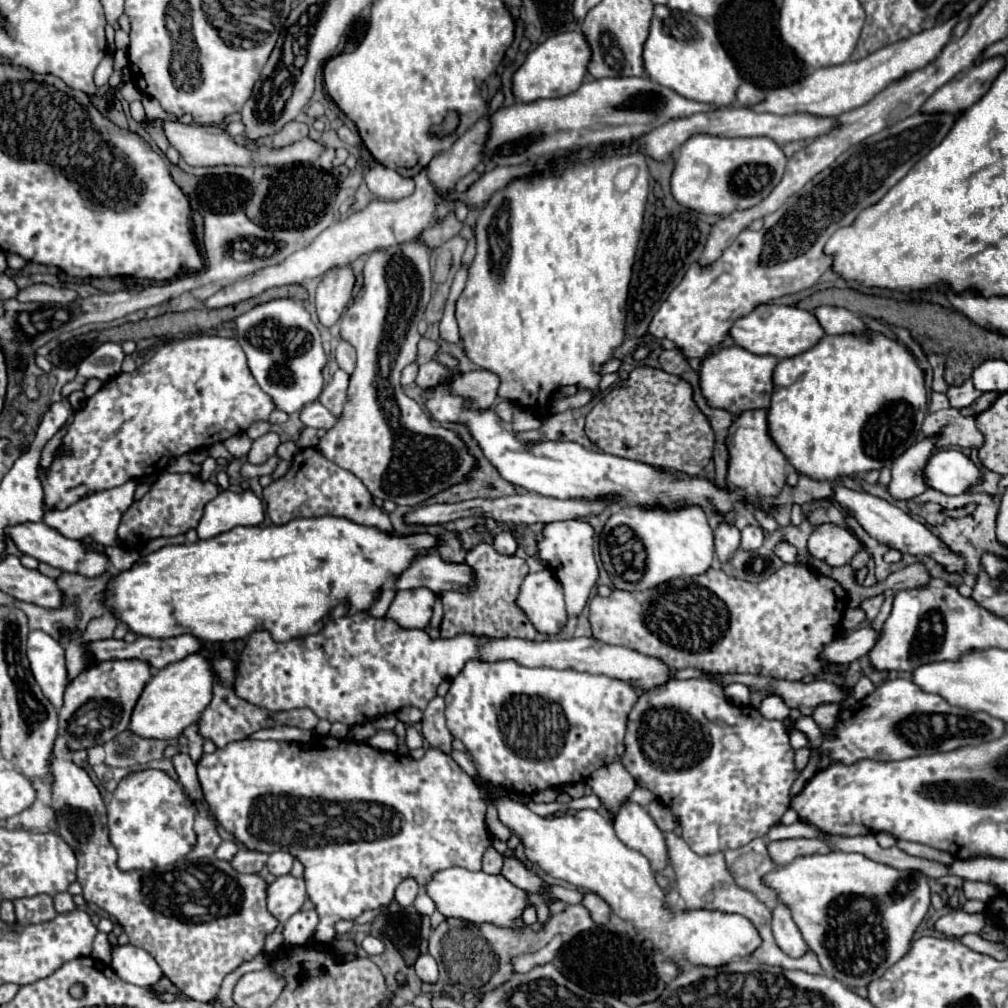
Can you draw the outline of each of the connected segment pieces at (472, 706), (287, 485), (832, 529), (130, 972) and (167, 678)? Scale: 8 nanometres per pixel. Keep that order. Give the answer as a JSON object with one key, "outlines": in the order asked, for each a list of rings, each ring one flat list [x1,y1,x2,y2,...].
{"outlines":[[[471,659,451,681,451,687,445,695,445,717,449,731,453,737,463,741,481,777,509,789,511,793,533,795,547,787,583,783,597,767,619,761,625,753,623,741,627,733,627,717,635,703,635,687,617,679,609,679,607,675,591,675,575,669,525,667,511,659,493,663]],[[313,447,301,449,295,455,287,475,281,479,275,479,271,485,263,489,263,499,267,503,267,515,275,525,289,523,291,519,297,519,297,517,337,515,337,517,347,517,355,523,373,525,383,531,393,531,387,513,373,503,373,497,363,485,363,481,357,479,351,471,345,471,337,467,333,461,325,459]],[[821,525,809,537,809,553,831,567,849,565,859,551,861,551,859,539,847,529,835,525]],[[111,945,111,969,127,983,153,985,163,975,155,959,135,945]],[[207,653,189,655,183,661,171,663,157,671,145,685,129,721,129,731,143,739,177,739,189,725,197,723,201,711,211,701,211,685,215,677,207,661]]]}

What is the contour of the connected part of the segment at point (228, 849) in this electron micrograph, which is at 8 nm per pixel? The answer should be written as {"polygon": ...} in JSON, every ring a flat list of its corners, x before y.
{"polygon":[[223,841,223,843,217,847,215,857,217,857,217,859,223,859,223,861,229,861,237,851,239,851,239,845,237,845,237,843,233,843,233,841]]}

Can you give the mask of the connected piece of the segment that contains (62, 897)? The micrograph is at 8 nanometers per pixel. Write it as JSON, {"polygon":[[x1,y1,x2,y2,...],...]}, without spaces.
{"polygon":[[69,893,55,895,53,897,53,905,55,905,57,913,71,913,71,911,75,911,75,903,73,903,73,897]]}

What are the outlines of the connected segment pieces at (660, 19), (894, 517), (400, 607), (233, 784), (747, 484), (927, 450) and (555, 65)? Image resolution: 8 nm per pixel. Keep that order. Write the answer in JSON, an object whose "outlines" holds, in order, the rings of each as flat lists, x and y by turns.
{"outlines":[[[655,5,649,39,645,43,645,71,655,83,677,91,687,99,715,107,733,105,741,85,741,77,723,49,715,27,703,17,673,11,665,5]],[[837,487,833,499,847,513,851,513,861,523,861,527,871,537,875,537,879,543,885,543,887,547,897,549,899,553,907,553,907,555,913,555,913,557,921,557,921,559,929,557,929,559,937,561,939,565,943,565,951,573,963,573,965,571,965,559,959,553,951,551,931,529,927,529,923,523,919,523,917,519,913,519,911,515,901,511,897,505,887,503,885,499,879,499,875,495,857,493,857,491,851,491,851,489,845,489,845,487]],[[429,589,397,591,387,619,395,621,401,629,425,629,433,613,435,595]],[[317,737,309,743,289,743,289,741,255,741,245,739,237,743,229,743,225,749,217,749,211,755,203,755,197,763,197,775,201,781,201,787,205,791,205,801,209,809,215,813,219,825,223,825,235,839,239,837,239,843,243,843,251,851,259,853,273,853,273,851,289,851,293,857,299,857,299,861,305,867,305,885,307,895,311,903,315,905,315,911,319,913,319,925,315,933,309,937,309,943,313,945,329,945,335,937,335,923,341,919,357,919,367,909,377,909,383,905,389,905,393,901,395,889,405,879,415,879,421,887,425,887,431,877,443,869,449,867,465,867,469,871,481,871,483,865,483,853,491,847,491,835,485,825,485,801,481,797,479,787,467,775,451,755,427,749,421,759,411,759,407,755,395,755,395,753,381,753,369,747,367,743,357,743,351,739,335,739,335,737]],[[751,409,751,411,739,413,729,427,725,445,729,451,727,483,733,483,735,487,743,489,753,499,757,499,757,497,769,499,769,497,779,495,781,487,785,485,787,459,775,447,775,443,771,441,769,433,767,433,767,411,765,409]],[[939,435,927,437,915,443,913,447,909,447,909,451,905,451,901,457,893,461,893,479,889,483,889,493,895,499,907,501,921,495,927,489,925,465,937,441,939,441]],[[567,31,553,35,539,47,535,47,527,55,525,63,517,69,517,73,513,75,513,93,523,103,531,103,535,99,545,97,565,97,577,91,577,87,583,83,585,73,589,69,589,61,591,61,591,47,583,31]]]}

